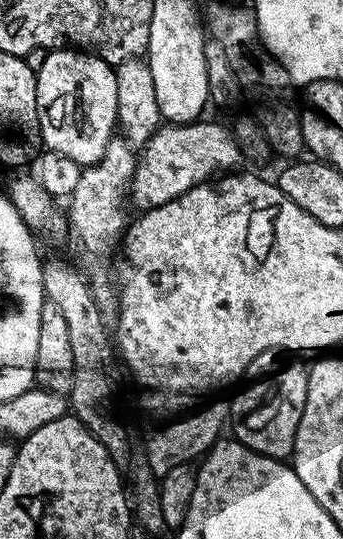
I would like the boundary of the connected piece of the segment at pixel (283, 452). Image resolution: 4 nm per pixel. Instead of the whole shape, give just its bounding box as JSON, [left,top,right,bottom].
[229,352,307,459]

